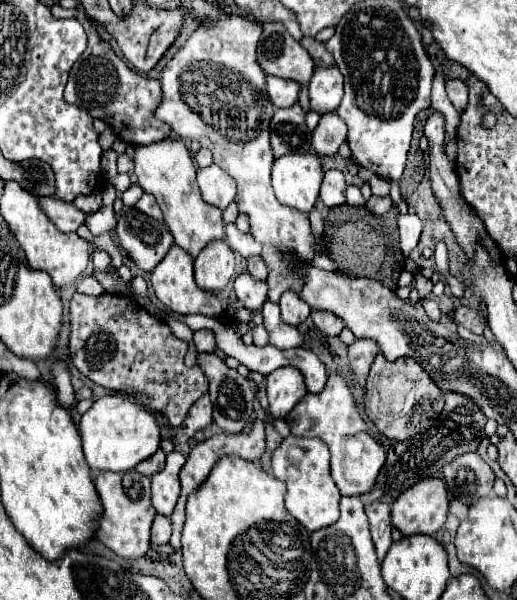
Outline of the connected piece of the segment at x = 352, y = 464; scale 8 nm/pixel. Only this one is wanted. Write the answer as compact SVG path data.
M338 374L328 376L326 388L320 394L308 392L292 414L286 416L286 422L294 436L318 436L326 442L332 454L332 478L342 496L360 496L372 490L378 472L386 462L386 450L368 434L368 426L356 410L354 396Z

